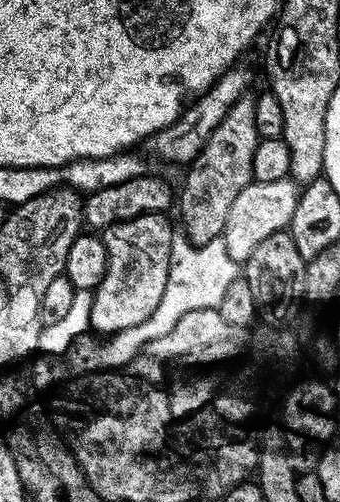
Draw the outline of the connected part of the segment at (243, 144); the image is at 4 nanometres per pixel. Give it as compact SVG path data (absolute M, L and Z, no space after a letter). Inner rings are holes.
M246 93L235 101L235 105L231 105L231 109L227 109L227 117L215 125L215 133L207 137L203 149L199 149L192 163L188 164L185 188L179 191L179 207L181 203L181 227L193 244L215 241L224 236L231 204L253 182L251 161L255 158L257 141L255 98Z

